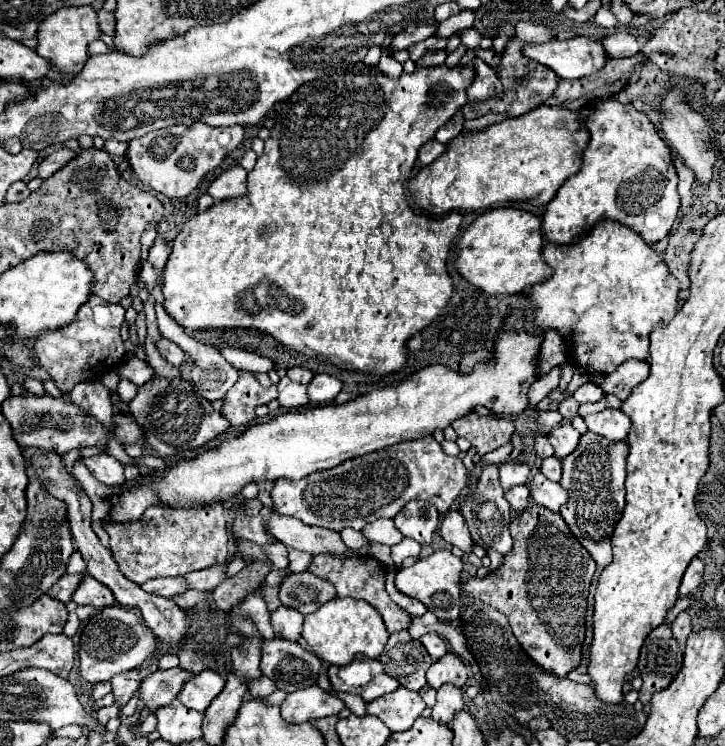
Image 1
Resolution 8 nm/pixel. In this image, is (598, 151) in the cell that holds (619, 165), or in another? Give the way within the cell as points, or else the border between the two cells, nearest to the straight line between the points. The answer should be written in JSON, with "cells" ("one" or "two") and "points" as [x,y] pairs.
{"cells":"one","points":[[603,163]]}

